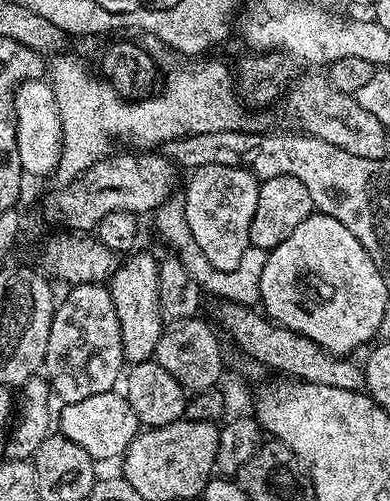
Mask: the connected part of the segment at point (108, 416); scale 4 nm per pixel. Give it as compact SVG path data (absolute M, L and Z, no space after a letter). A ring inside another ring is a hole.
M119 390L93 394L93 398L63 404L60 409L57 412L58 431L69 438L69 442L77 442L77 446L81 446L81 450L85 450L85 454L89 454L96 462L118 461L141 431L137 414L133 414L133 406L129 406L126 395Z

